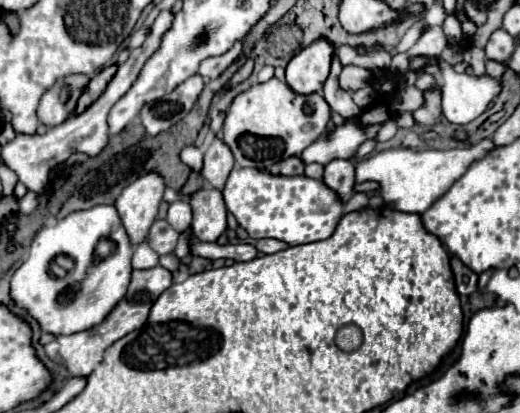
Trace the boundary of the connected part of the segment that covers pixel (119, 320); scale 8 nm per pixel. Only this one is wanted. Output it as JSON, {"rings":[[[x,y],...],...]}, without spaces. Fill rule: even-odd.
{"rings":[[[160,265],[152,267],[152,269],[146,269],[146,271],[132,271],[132,281],[130,281],[128,293],[120,299],[120,303],[108,313],[108,317],[100,325],[96,325],[96,327],[92,327],[88,331],[68,335],[68,337],[56,337],[58,343],[60,343],[58,357],[64,363],[68,375],[70,377],[88,377],[90,371],[92,371],[92,365],[96,365],[102,359],[104,351],[114,341],[122,339],[130,331],[136,331],[136,329],[144,327],[152,305],[156,303],[160,293],[166,291],[170,285],[172,285],[172,273],[168,269],[164,269],[164,267],[160,267]]]}

